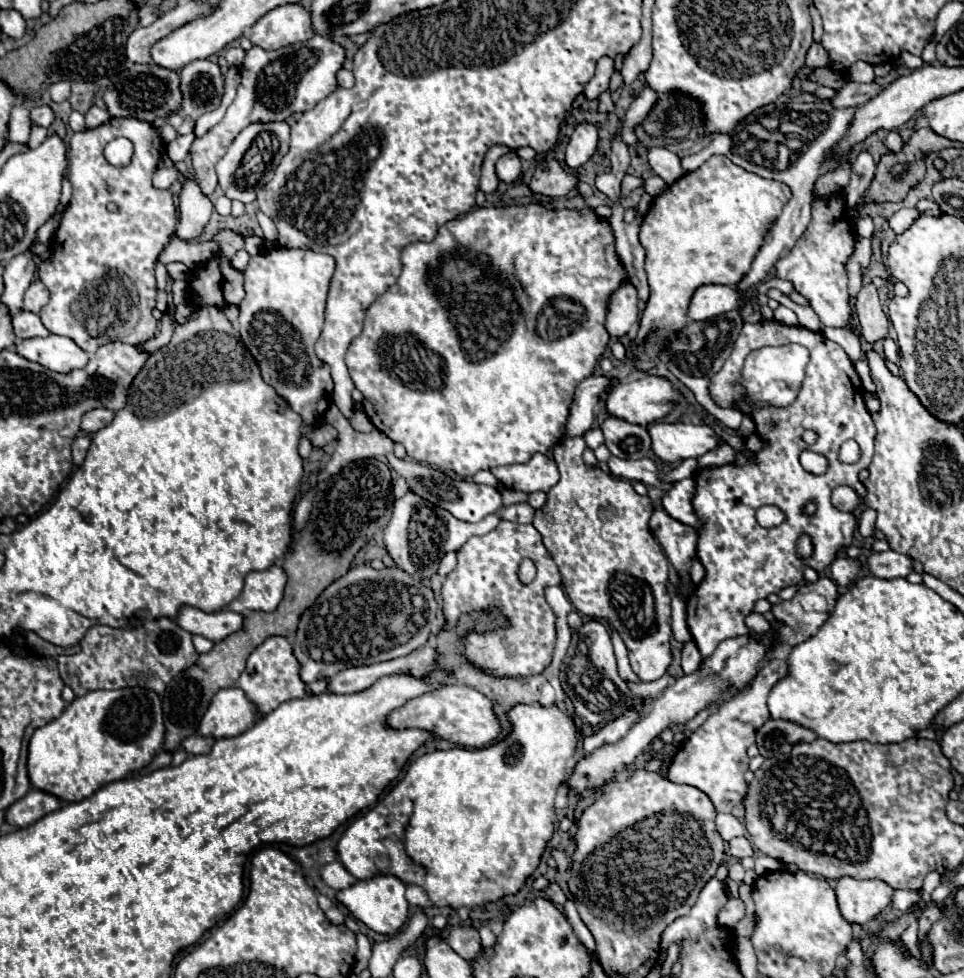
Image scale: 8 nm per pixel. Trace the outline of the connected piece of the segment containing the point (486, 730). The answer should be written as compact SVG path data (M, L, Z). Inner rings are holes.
M446 684L440 690L422 694L406 706L394 710L388 718L388 724L392 728L424 728L440 738L466 746L466 748L484 748L498 740L502 734L502 724L494 712L492 700L488 700L482 692L466 686L466 684ZM464 704L468 704L464 708Z

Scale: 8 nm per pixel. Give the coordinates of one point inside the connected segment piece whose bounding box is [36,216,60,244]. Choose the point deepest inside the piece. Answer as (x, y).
(46, 232)

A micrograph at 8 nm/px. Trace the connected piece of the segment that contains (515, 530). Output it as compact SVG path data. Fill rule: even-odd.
M500 522L492 532L474 536L470 538L460 550L458 550L458 566L446 576L446 582L442 586L442 598L444 598L444 616L448 624L452 626L462 614L470 610L482 610L496 606L500 608L508 620L510 628L508 630L498 630L498 632L488 632L488 634L470 634L466 638L466 654L472 662L480 664L482 668L490 670L496 676L530 676L530 674L540 674L552 660L550 650L554 648L554 614L544 600L544 588L550 584L560 584L560 572L550 554L546 552L542 544L542 536L532 524L516 524L516 522ZM528 558L536 566L536 578L530 584L522 584L518 578L518 568L522 560Z

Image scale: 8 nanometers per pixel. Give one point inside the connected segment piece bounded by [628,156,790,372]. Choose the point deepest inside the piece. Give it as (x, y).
(706, 228)

